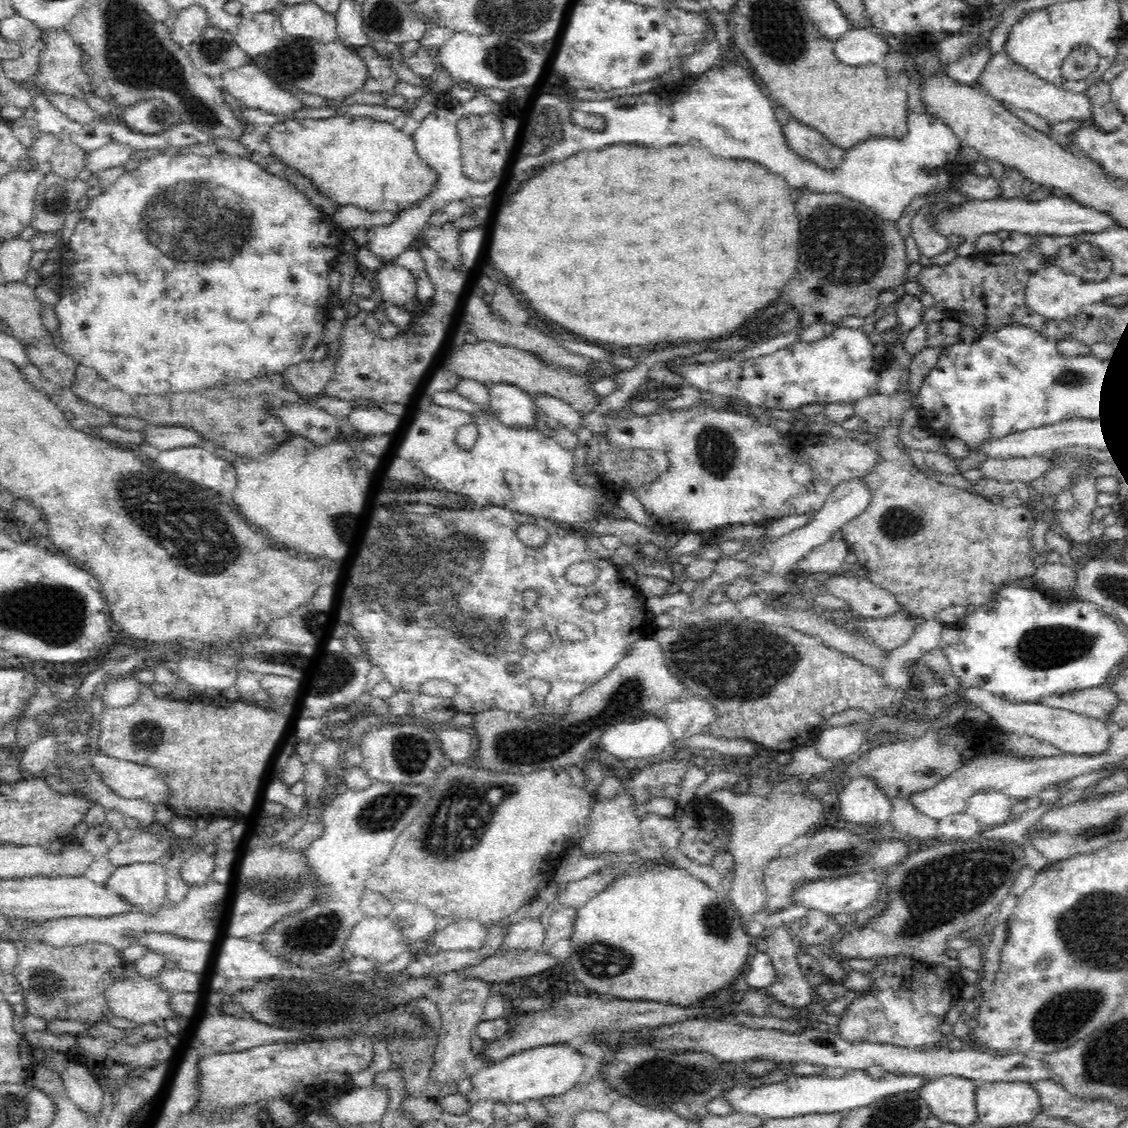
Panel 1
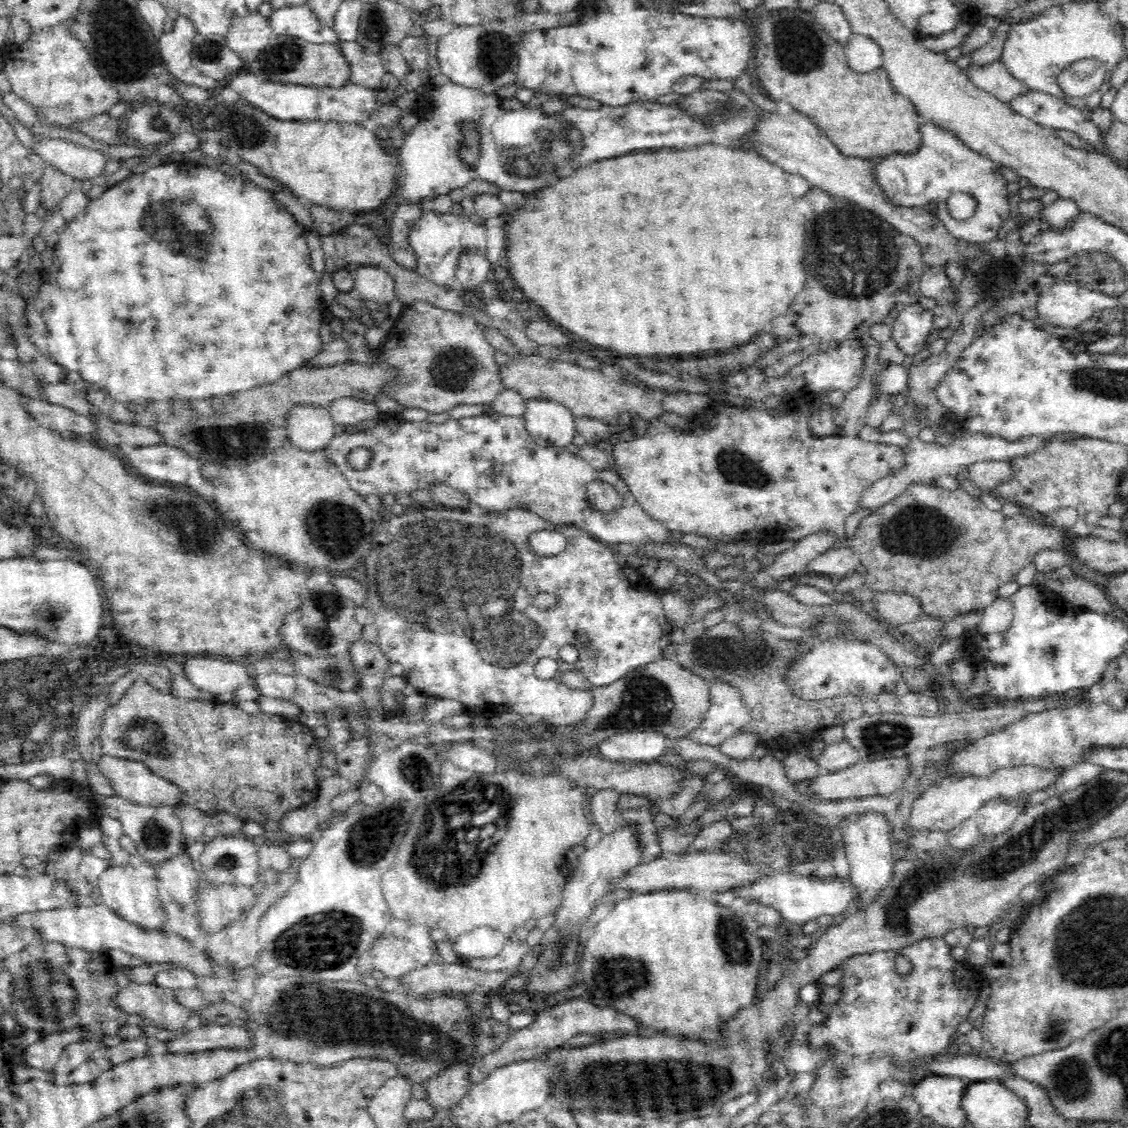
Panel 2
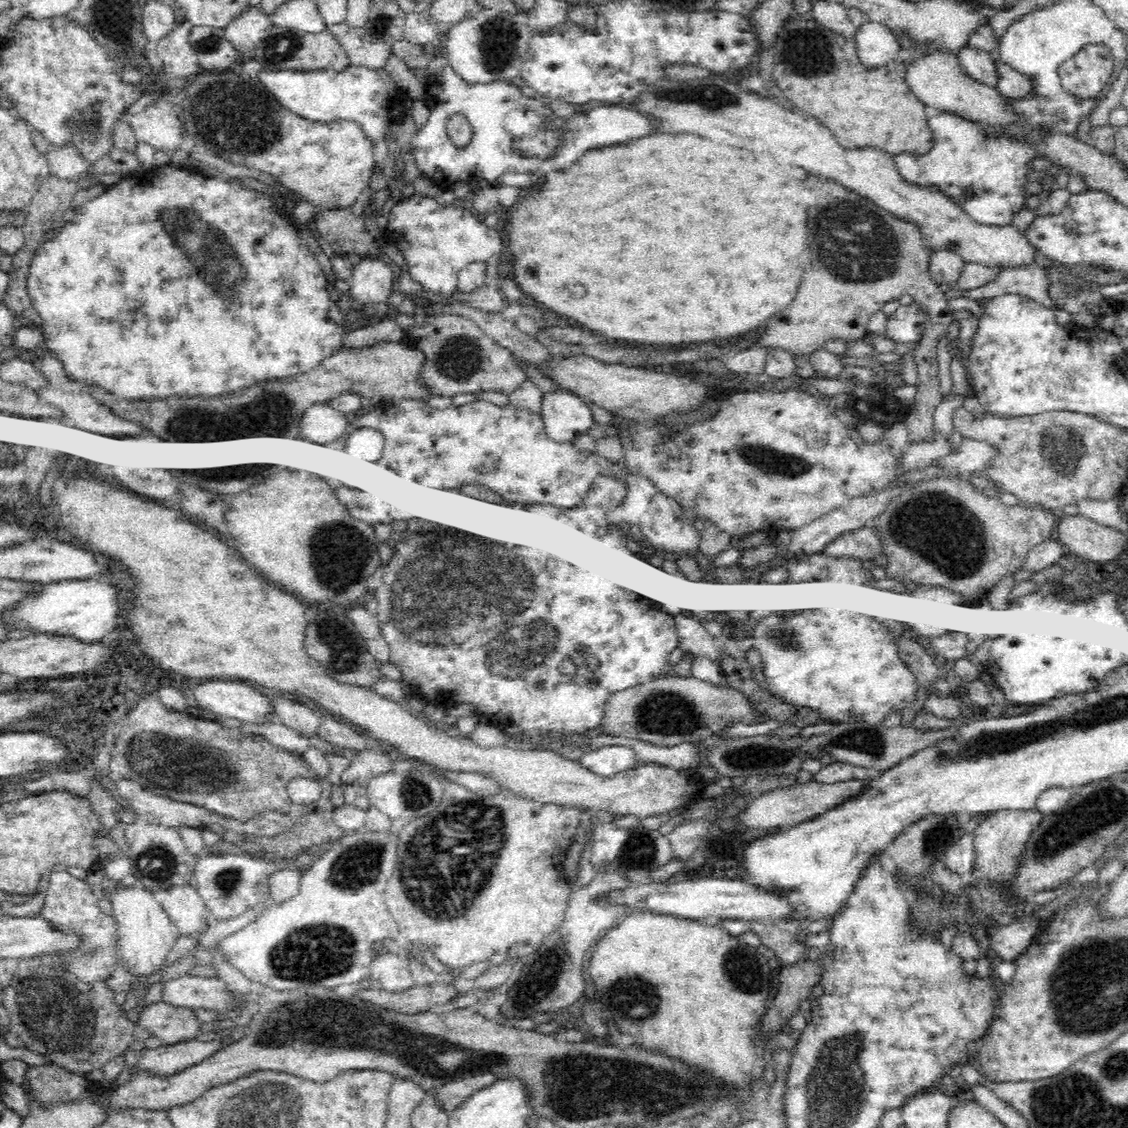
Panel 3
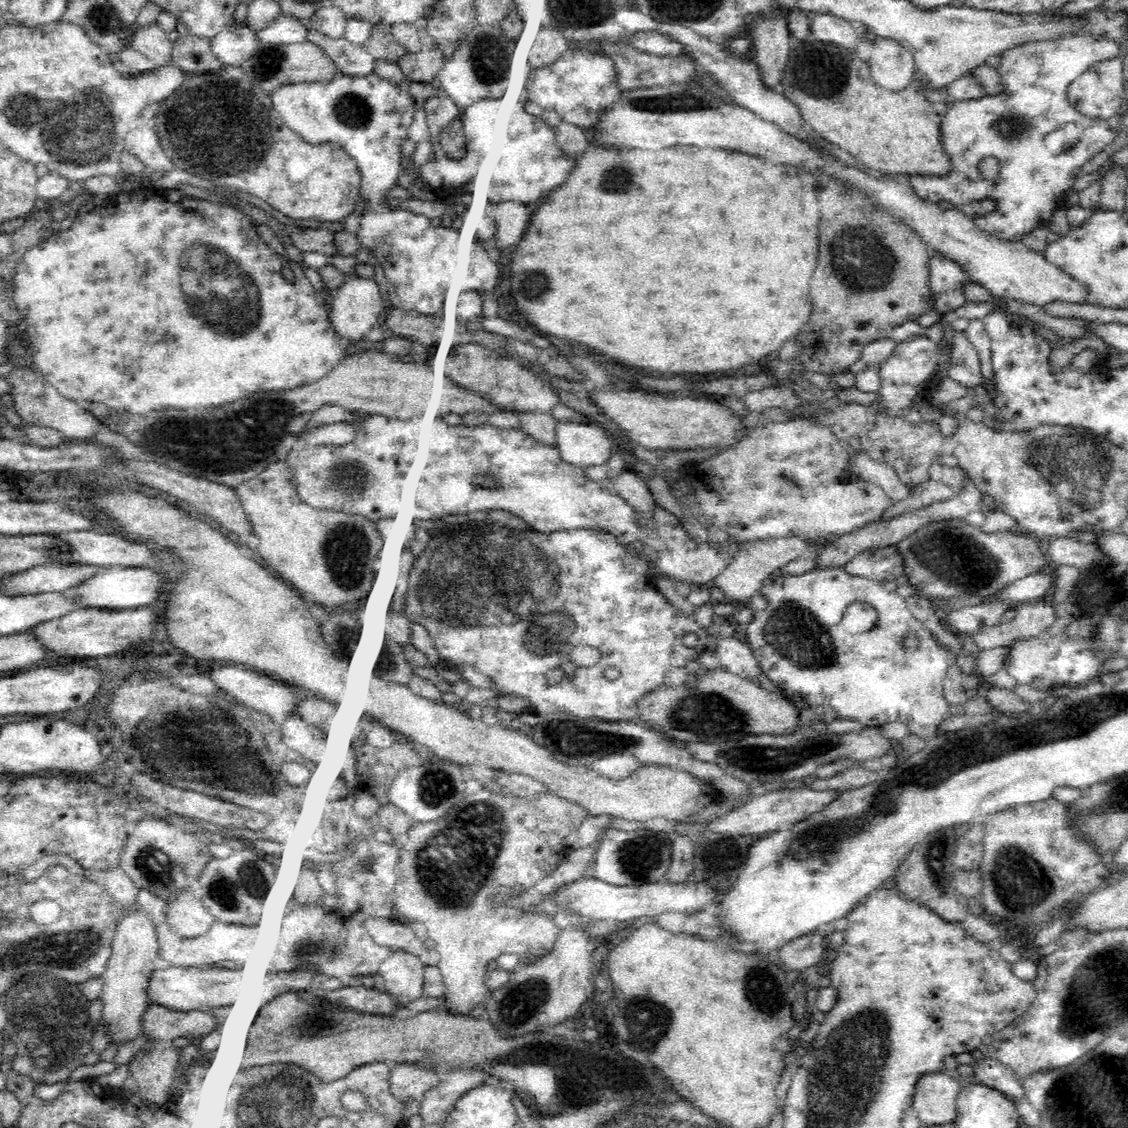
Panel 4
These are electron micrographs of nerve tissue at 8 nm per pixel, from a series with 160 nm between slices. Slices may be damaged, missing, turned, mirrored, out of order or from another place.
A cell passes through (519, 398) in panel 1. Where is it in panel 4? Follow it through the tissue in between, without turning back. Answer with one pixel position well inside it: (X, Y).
(585, 446)

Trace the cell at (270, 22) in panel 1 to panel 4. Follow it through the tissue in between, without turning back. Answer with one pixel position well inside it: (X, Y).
(236, 46)

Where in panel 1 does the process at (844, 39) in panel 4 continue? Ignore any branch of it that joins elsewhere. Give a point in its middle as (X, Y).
(827, 18)

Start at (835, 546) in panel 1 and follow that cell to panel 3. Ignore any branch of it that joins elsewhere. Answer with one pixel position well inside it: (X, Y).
(864, 544)

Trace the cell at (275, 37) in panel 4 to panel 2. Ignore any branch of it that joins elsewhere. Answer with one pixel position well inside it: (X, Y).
(299, 21)

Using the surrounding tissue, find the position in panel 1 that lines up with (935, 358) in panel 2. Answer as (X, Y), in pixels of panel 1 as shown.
(930, 356)

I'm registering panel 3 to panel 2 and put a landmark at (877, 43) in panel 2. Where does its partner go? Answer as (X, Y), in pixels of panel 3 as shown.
(879, 33)

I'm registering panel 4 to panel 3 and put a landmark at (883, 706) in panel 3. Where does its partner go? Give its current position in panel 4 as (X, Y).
(894, 702)

